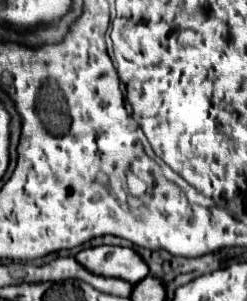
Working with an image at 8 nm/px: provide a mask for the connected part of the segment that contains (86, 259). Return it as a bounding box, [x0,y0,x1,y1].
[76,246,148,284]

